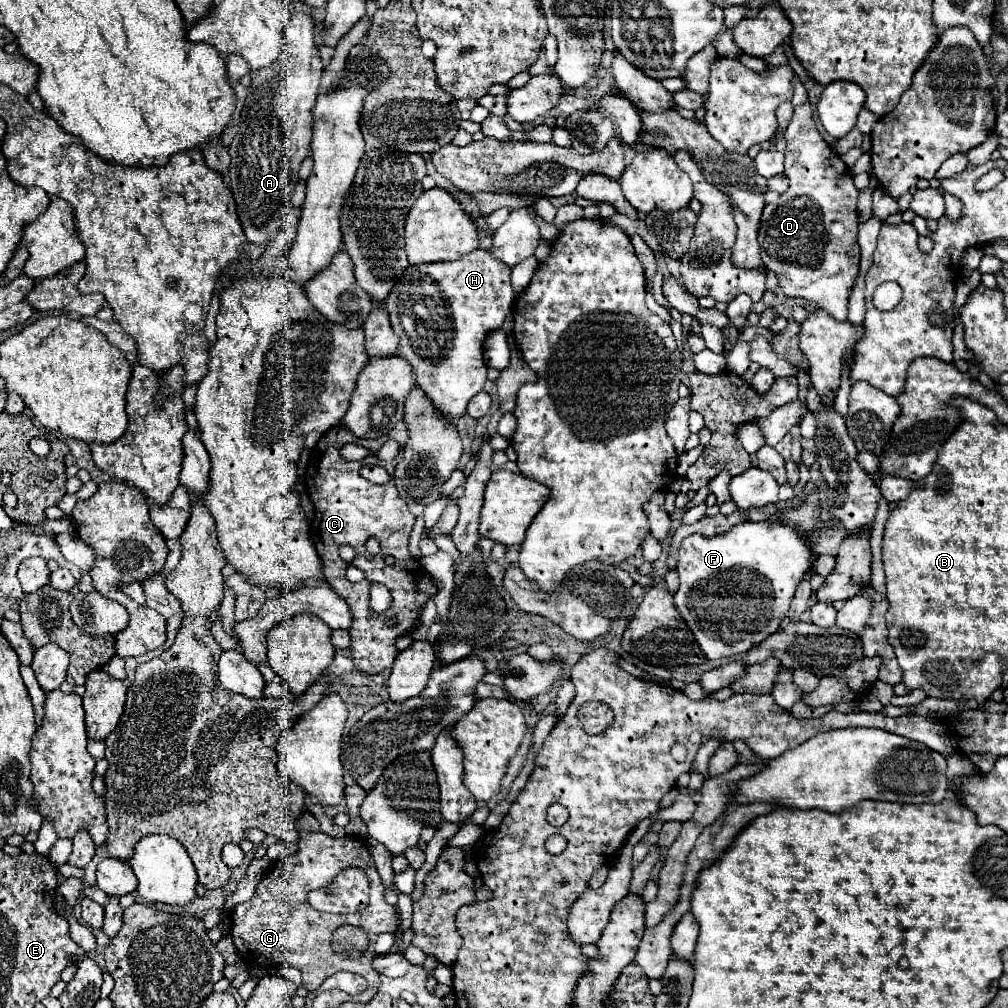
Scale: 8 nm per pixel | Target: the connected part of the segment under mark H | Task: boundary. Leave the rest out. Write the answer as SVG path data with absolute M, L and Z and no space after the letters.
M476 249L450 263L408 265L386 297L384 307L400 337L398 353L412 365L416 383L450 425L458 425L460 417L466 415L468 401L482 391L488 371L484 361L486 335L510 315L514 297L510 267L486 249Z

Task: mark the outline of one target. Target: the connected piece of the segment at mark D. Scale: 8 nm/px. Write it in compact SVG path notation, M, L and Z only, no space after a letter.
M810 105L794 107L786 139L784 175L790 187L776 203L764 207L762 231L758 235L762 261L766 269L778 273L780 287L788 297L804 297L836 321L848 321L848 301L858 279L856 201L860 191L852 183L844 161L816 129Z

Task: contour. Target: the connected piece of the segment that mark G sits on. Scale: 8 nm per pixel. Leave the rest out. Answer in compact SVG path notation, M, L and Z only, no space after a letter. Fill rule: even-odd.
M306 811L306 817L302 817L302 823L298 823L298 831L300 831L300 839L298 839L298 853L286 859L278 859L272 863L270 871L266 873L266 877L262 877L262 881L258 883L258 889L254 893L254 897L246 903L240 903L232 909L232 927L230 927L230 935L232 941L238 949L240 959L246 959L250 963L250 967L276 967L276 965L294 965L296 969L302 971L302 981L304 987L308 991L318 989L320 983L334 975L336 971L350 971L350 973L358 973L368 981L368 991L376 993L378 985L380 985L380 973L374 973L374 951L372 951L372 943L376 943L378 935L384 931L394 931L398 925L398 917L392 905L386 903L384 899L384 887L382 881L376 873L374 861L364 845L364 841L358 839L334 839L328 837L326 833L322 833L318 819ZM350 867L358 867L366 873L368 881L370 881L370 903L364 911L360 913L352 913L352 915L334 915L334 913L320 913L316 909L310 907L308 903L308 891L310 889L320 889L324 885L328 885L338 873L342 873L344 869Z

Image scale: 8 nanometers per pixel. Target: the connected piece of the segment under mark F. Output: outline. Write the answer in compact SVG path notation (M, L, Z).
M818 487L794 509L778 511L776 521L744 521L716 537L690 535L682 541L678 555L680 589L674 595L674 603L678 605L684 621L688 621L698 645L704 649L708 659L714 661L748 653L754 645L780 629L780 621L790 609L798 583L814 569L816 553L812 551L810 541L822 529L822 511Z

